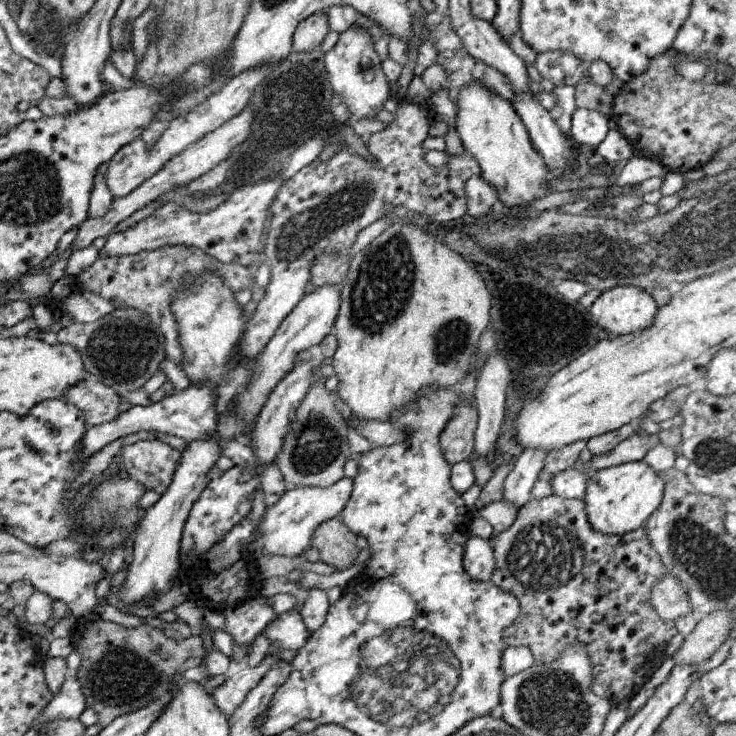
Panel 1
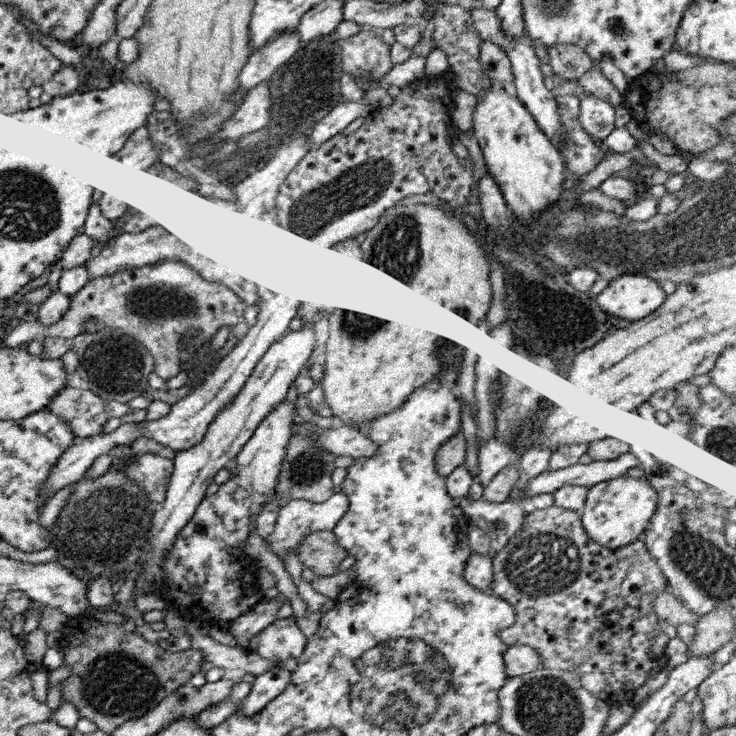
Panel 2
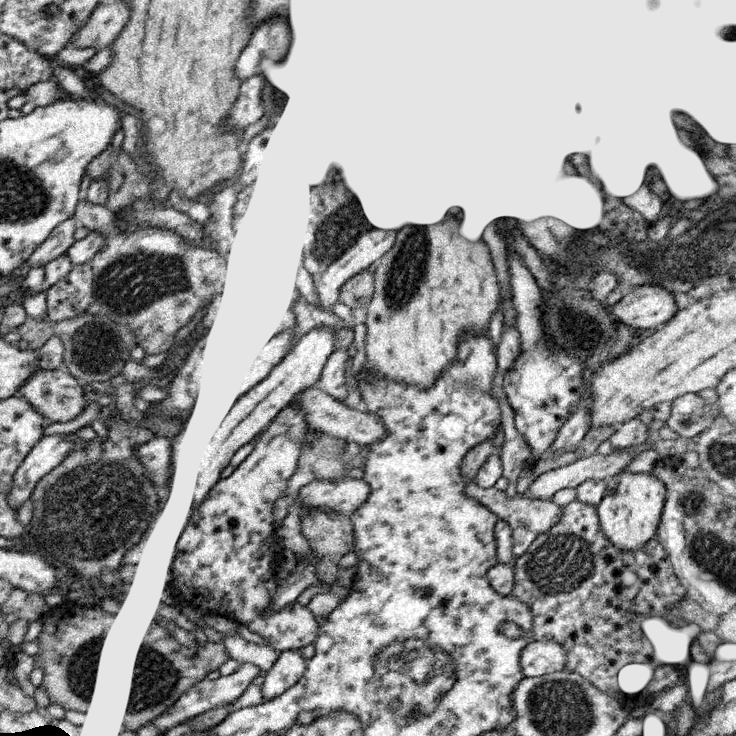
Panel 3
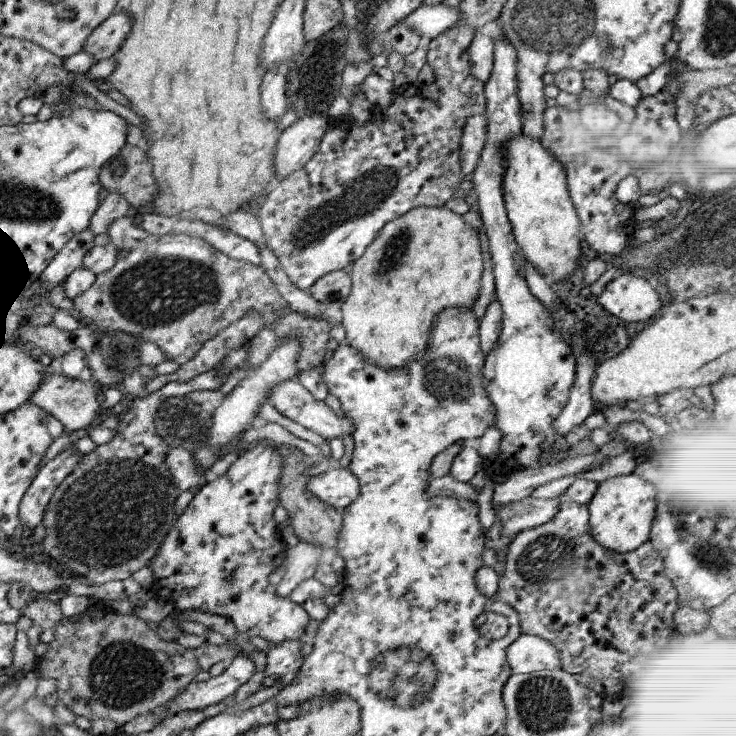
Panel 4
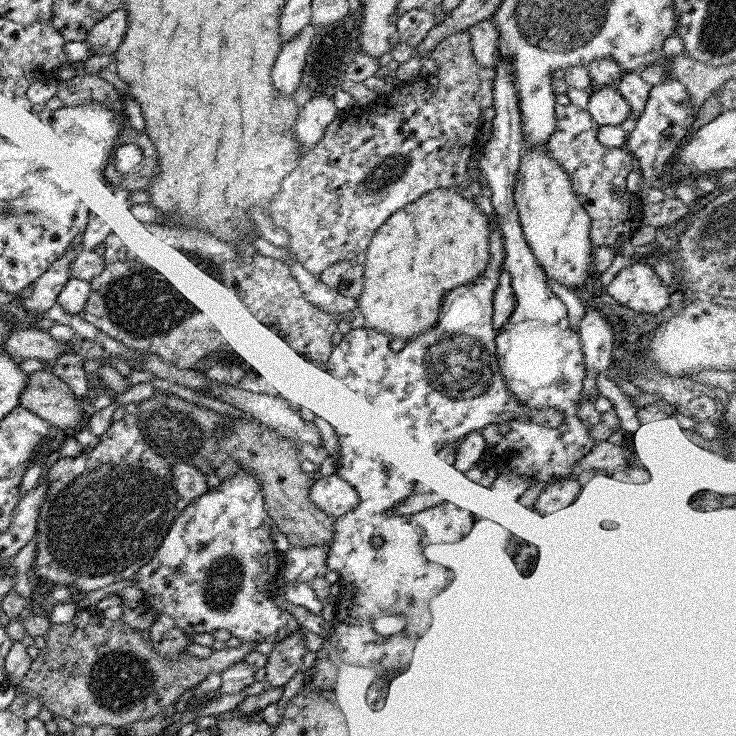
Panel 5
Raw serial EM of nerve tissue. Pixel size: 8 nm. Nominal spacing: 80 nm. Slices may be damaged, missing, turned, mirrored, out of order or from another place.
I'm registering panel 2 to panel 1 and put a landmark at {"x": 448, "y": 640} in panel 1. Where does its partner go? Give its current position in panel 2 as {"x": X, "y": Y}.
{"x": 445, "y": 646}

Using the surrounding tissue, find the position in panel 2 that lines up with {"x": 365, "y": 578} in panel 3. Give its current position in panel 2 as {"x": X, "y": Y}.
{"x": 350, "y": 588}

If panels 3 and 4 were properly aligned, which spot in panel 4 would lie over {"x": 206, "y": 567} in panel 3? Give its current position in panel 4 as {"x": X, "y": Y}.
{"x": 198, "y": 565}

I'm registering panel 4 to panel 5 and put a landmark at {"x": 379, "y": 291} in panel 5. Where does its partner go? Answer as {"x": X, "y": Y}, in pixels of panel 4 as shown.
{"x": 368, "y": 306}

